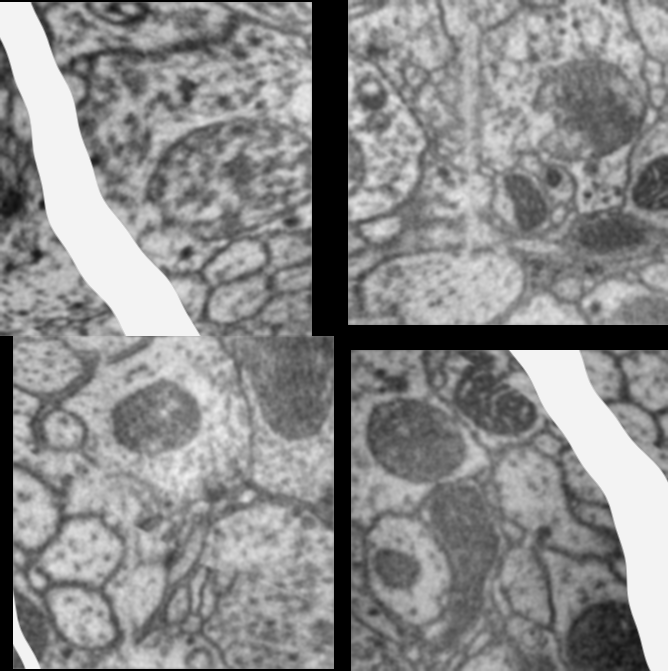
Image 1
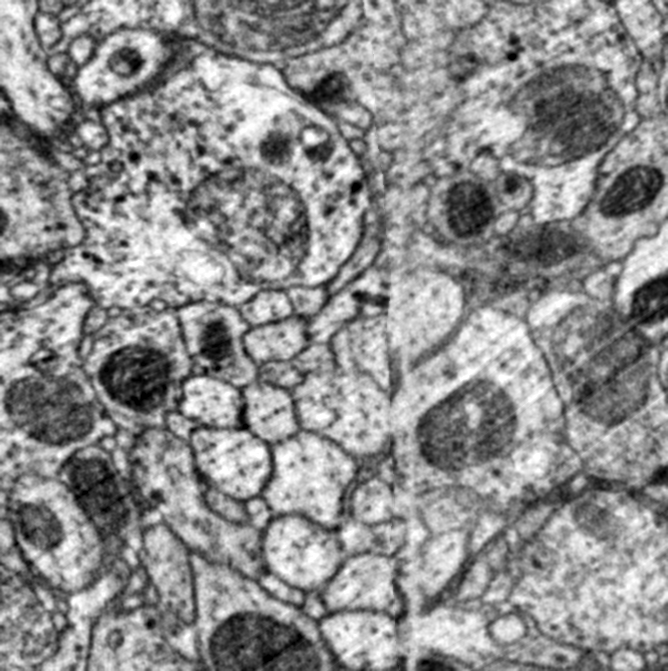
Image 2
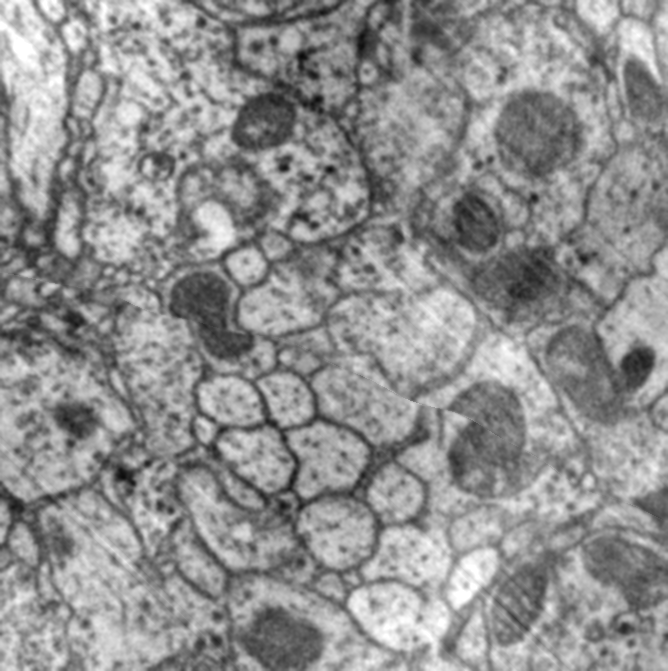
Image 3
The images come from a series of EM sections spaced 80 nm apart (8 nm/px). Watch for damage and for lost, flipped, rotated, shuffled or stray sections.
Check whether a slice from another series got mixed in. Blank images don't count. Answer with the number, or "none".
none

